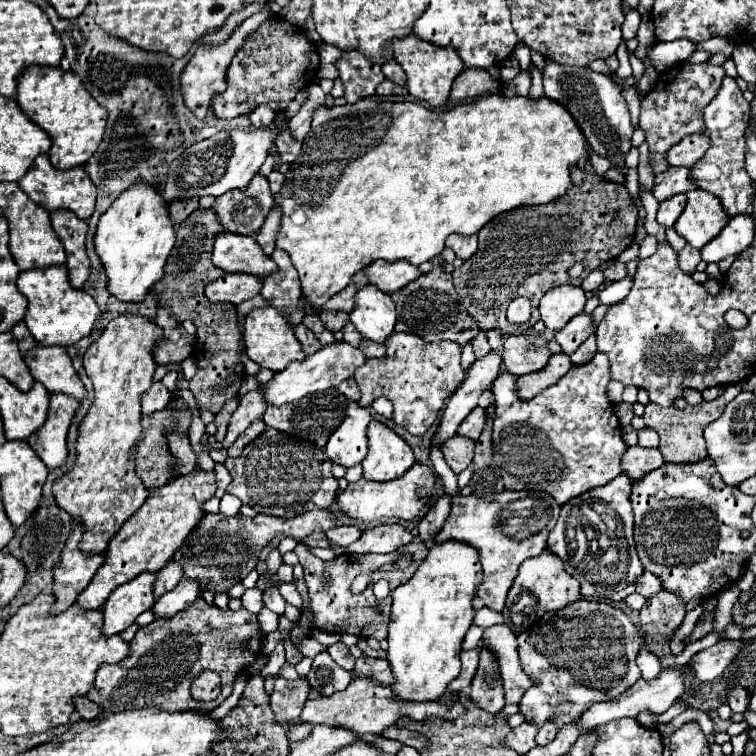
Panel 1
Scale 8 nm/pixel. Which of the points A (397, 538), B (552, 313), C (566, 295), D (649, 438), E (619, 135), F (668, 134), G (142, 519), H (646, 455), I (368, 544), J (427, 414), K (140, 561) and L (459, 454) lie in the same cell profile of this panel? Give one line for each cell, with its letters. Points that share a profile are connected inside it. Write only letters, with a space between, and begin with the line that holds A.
A I
B C
D
E
F
G K
H
J
L

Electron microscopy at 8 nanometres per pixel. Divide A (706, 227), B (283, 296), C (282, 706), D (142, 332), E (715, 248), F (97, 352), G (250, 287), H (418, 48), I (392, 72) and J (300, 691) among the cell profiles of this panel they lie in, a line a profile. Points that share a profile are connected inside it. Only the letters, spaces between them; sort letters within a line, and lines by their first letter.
A
B
C J
D F
E
G
H
I

